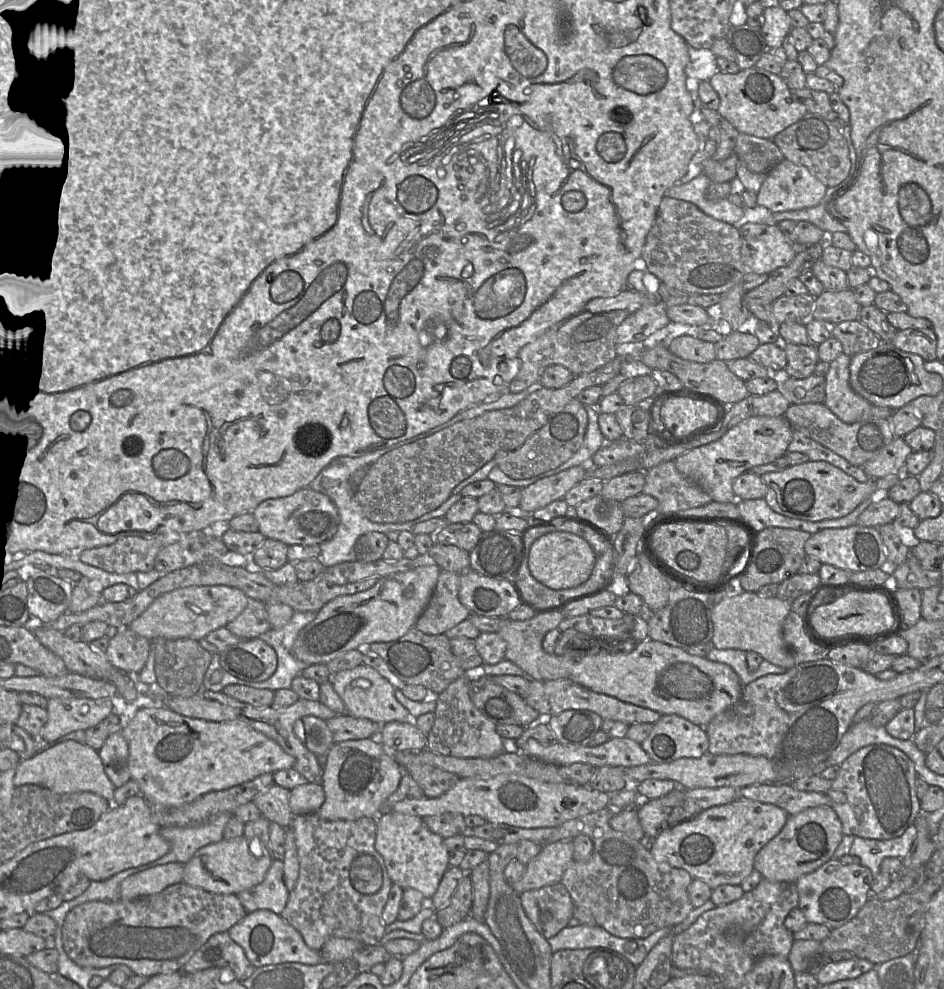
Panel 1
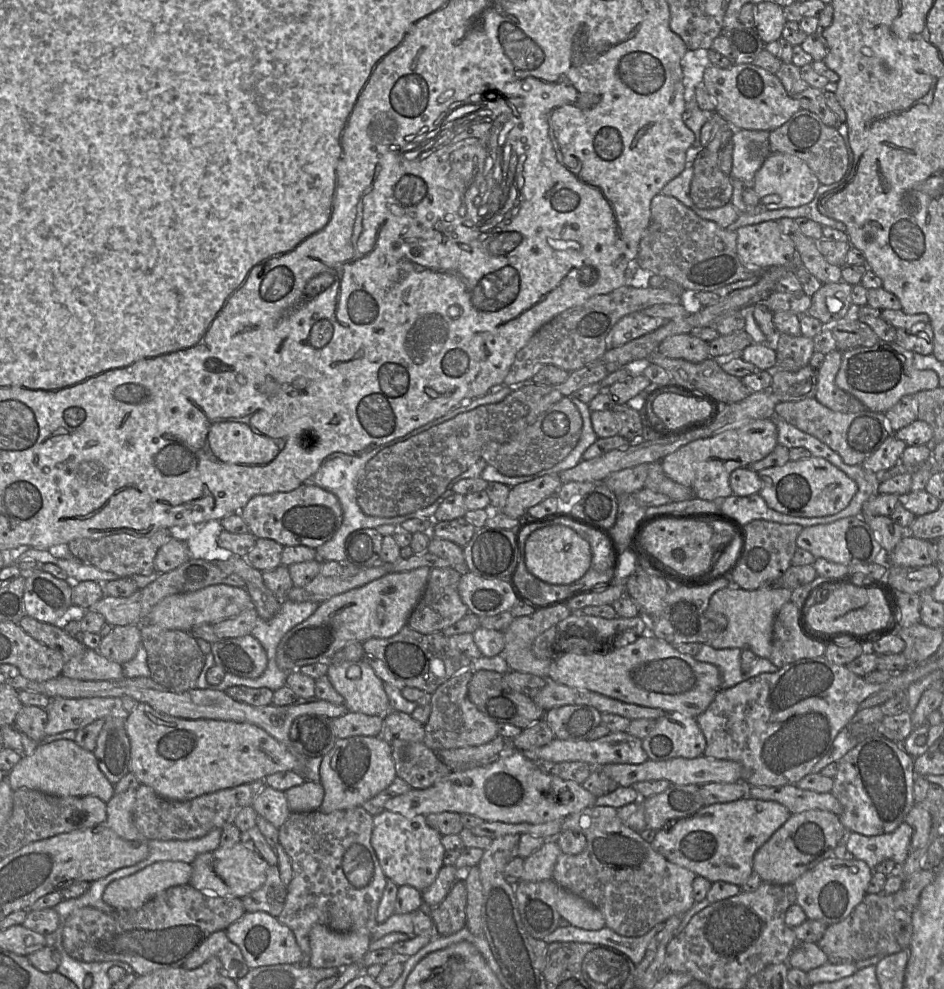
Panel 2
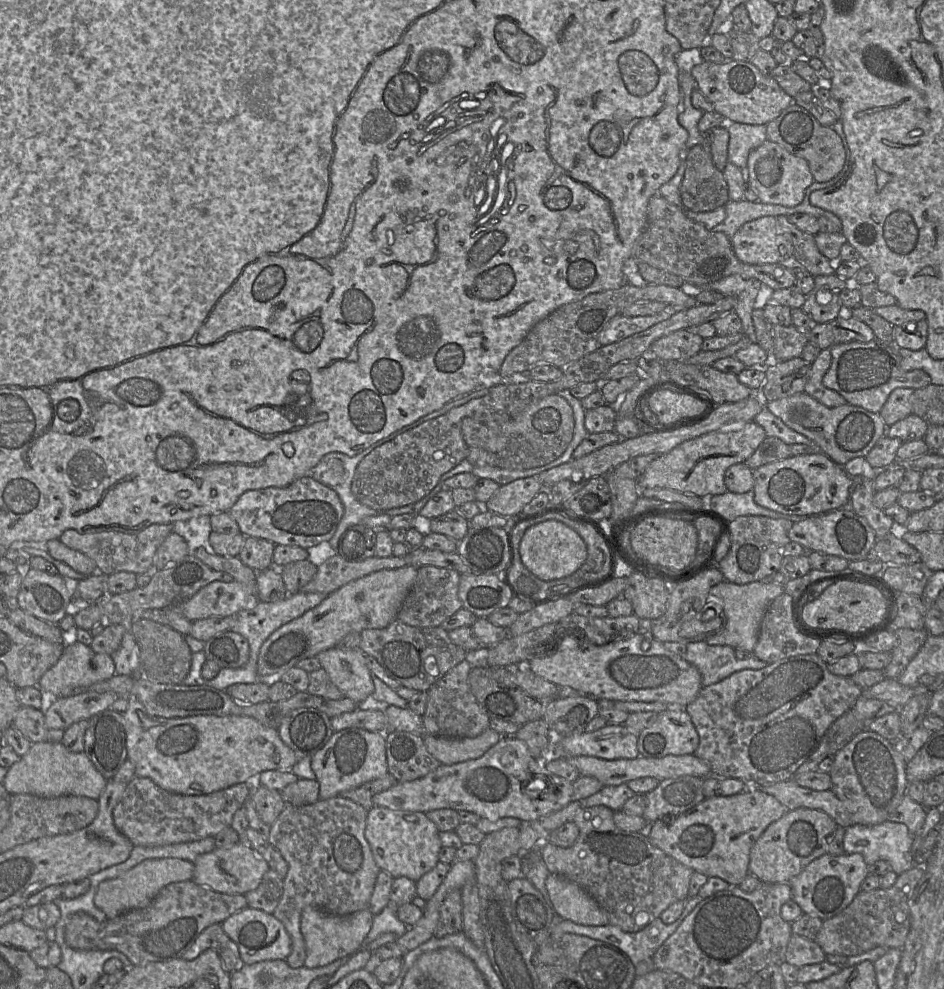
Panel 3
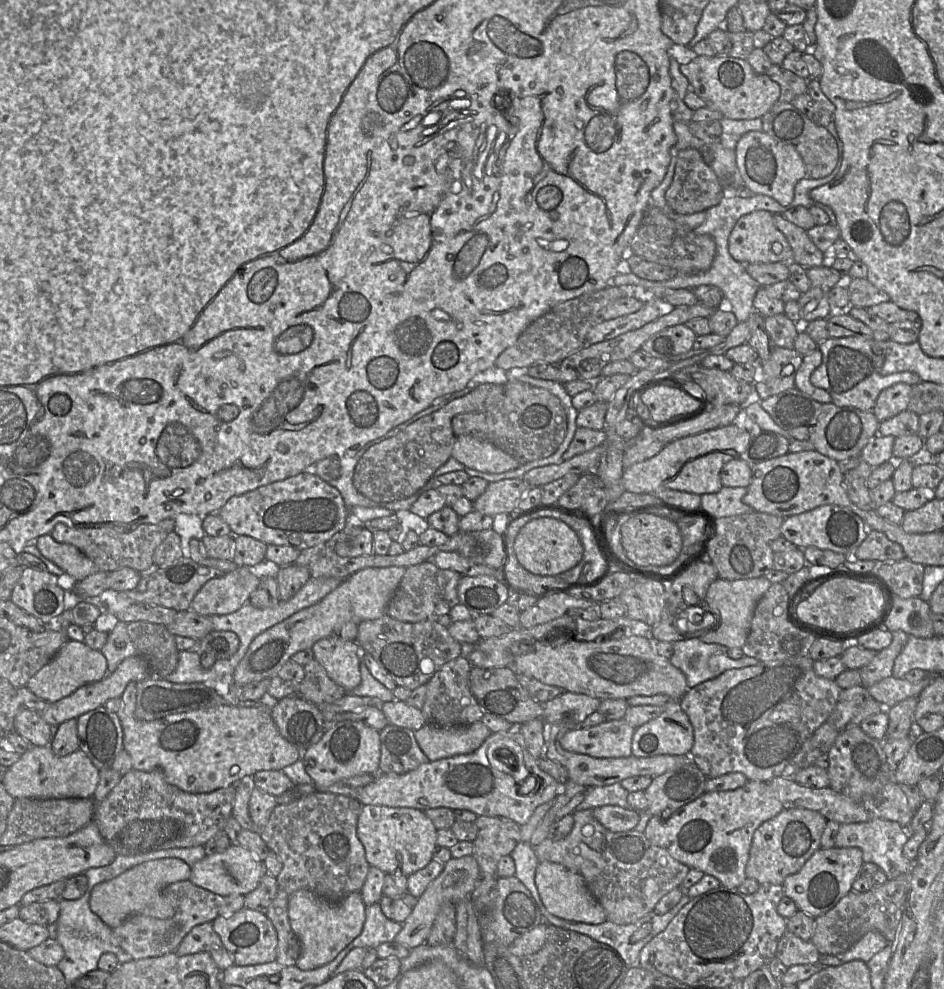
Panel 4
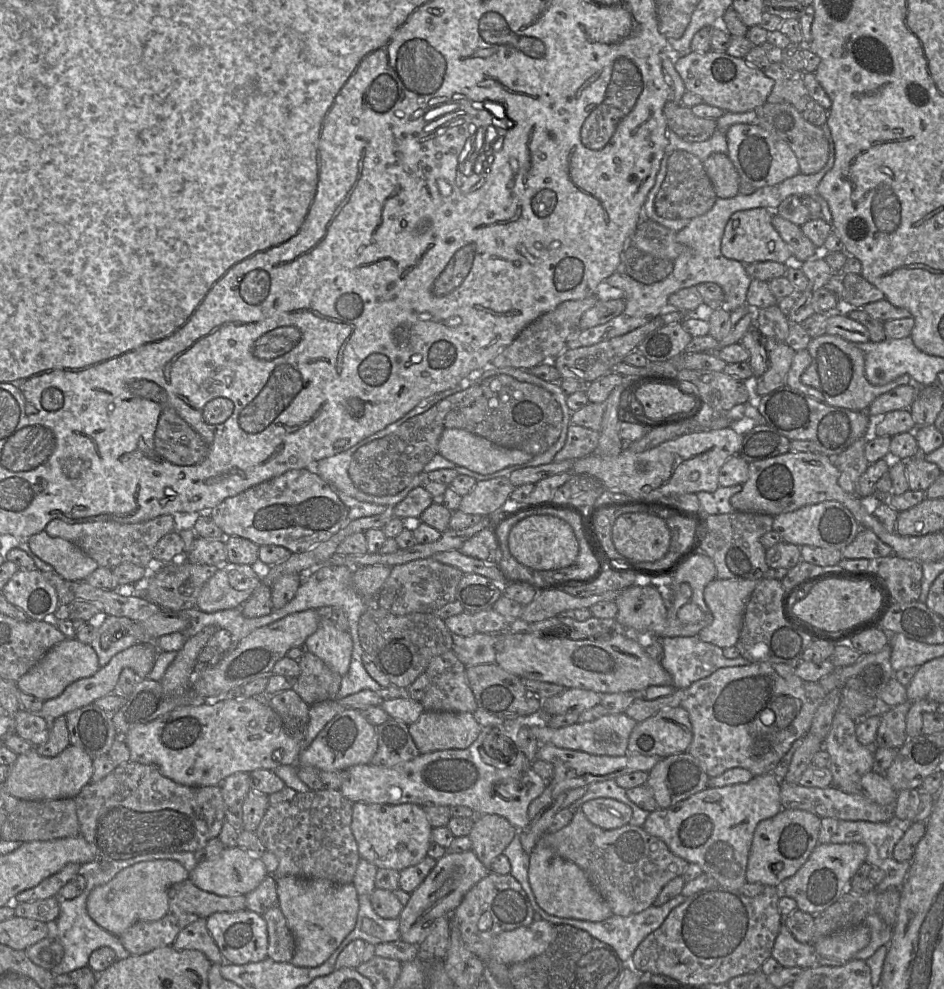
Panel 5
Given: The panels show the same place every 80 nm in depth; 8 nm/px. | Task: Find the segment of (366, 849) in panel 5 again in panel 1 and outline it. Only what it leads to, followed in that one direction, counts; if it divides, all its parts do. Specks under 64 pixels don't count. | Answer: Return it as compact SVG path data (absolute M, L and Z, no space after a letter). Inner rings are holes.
M396 811L380 814L376 819L375 848L382 856L393 883L403 889L416 889L423 894L424 898L430 900L450 866L449 851L444 845L443 838L431 832L420 816Z

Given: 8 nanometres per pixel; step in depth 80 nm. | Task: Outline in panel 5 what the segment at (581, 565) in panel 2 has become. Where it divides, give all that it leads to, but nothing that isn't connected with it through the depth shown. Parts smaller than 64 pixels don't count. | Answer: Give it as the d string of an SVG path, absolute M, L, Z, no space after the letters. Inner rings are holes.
M551 515L529 516L516 523L510 530L508 547L519 563L530 570L543 573L569 567L579 552L579 544L570 524Z

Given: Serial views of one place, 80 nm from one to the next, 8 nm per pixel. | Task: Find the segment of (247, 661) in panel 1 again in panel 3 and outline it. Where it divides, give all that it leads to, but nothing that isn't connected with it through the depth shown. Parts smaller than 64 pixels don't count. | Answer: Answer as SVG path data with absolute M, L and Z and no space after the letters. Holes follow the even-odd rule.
M220 632L204 643L207 659L217 662L221 668L241 668L249 659L249 642L237 632Z

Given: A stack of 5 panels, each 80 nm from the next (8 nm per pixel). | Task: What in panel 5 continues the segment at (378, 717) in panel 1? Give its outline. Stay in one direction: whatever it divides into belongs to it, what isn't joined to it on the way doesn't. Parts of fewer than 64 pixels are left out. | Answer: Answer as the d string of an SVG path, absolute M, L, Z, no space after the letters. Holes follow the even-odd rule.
M321 619L318 629L306 639L305 648L339 675L344 676L349 671L353 651L351 635L349 631L339 629L330 619Z

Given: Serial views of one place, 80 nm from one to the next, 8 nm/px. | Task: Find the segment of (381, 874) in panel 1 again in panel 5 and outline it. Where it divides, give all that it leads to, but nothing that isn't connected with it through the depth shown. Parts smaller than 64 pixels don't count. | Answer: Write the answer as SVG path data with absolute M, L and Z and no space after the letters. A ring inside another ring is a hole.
M336 790L298 792L290 801L270 804L254 833L279 860L275 879L295 876L351 884L361 858L351 831L353 804ZM279 906L262 915L268 931L268 957L275 962L290 962L295 952L295 939Z

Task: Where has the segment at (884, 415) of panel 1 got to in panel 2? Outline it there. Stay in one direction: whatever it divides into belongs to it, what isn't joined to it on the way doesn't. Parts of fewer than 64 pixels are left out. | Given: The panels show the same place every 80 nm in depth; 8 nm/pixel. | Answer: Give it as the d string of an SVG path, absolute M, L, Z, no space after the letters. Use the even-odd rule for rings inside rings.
M834 350L825 355L817 370L815 399L825 407L842 413L853 413L867 409L857 398L840 389L835 378L841 365L842 353Z

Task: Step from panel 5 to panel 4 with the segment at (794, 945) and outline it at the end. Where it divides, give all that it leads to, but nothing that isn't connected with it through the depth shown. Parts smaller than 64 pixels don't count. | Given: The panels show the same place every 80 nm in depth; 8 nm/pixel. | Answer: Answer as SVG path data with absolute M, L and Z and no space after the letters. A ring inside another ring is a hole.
M786 930L780 939L776 957L787 967L800 964L818 964L821 954L811 941L804 941Z

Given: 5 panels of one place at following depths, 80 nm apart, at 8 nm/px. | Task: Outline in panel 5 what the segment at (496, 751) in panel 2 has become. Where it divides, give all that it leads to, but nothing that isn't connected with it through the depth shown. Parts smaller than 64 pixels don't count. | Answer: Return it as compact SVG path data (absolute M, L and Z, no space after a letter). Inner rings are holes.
M423 711L408 728L420 754L466 749L482 731L470 712Z

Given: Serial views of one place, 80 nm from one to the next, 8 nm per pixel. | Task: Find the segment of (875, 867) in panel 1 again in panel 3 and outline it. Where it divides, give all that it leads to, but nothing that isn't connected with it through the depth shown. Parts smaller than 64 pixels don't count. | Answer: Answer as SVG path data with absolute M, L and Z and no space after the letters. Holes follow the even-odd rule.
M885 821L874 826L852 825L846 827L843 838L843 848L846 854L861 854L867 866L879 860L886 861L890 870L897 875L914 866L911 856L912 844L913 836L909 833L907 826L892 821Z

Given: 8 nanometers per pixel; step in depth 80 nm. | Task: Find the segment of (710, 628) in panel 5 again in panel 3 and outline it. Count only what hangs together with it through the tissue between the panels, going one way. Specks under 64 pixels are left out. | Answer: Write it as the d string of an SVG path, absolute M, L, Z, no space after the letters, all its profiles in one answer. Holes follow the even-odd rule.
M724 580L709 591L709 601L717 600L718 605L723 605L725 613L725 627L720 633L709 636L705 642L709 645L728 645L734 649L742 649L752 653L758 641L761 622L770 603L785 592L780 584L755 581L747 584L735 584Z

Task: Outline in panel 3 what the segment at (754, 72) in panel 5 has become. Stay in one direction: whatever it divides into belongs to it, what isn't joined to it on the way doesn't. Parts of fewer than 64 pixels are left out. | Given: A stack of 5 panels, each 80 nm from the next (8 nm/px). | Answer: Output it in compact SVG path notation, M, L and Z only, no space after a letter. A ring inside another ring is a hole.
M729 60L723 64L703 61L693 67L691 76L696 82L696 89L727 122L766 125L794 103L793 97L787 95L770 75L763 74L749 61Z

